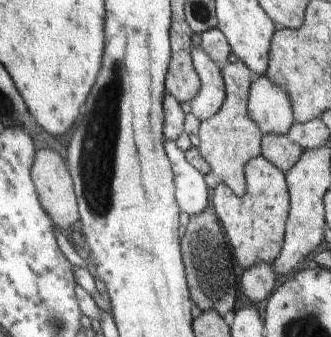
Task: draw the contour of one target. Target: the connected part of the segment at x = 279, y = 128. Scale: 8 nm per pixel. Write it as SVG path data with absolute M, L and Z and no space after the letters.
M266 75L258 77L250 85L246 105L248 105L248 117L256 123L262 135L286 137L286 133L294 125L288 95L274 83L270 83Z

